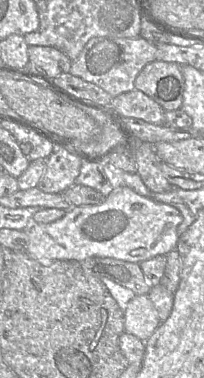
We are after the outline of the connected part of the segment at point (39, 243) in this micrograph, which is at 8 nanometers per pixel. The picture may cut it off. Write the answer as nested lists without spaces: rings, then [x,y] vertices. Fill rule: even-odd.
[[[118,187],[100,204],[73,206],[54,222],[32,222],[24,229],[28,235],[26,253],[40,261],[110,257],[141,263],[176,249],[177,227],[181,222],[182,215],[177,208],[142,196],[129,187]]]

